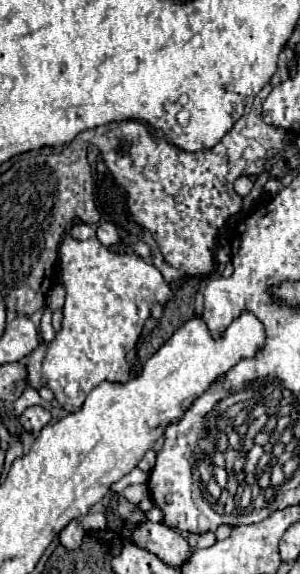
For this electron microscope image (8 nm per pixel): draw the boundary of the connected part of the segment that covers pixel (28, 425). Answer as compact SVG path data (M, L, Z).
M27 407L21 413L21 427L31 435L37 435L49 421L51 421L51 413L43 407Z

